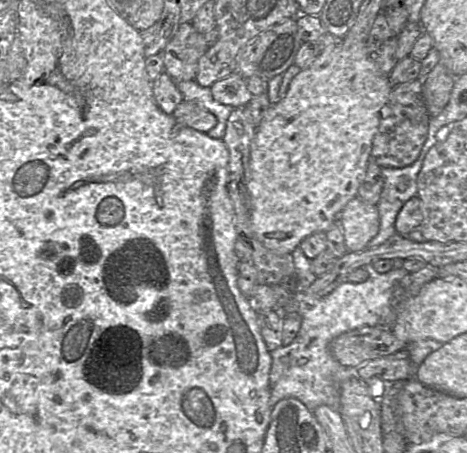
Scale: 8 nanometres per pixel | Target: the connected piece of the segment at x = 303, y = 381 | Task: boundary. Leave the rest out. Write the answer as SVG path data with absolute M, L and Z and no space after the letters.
M372 263L362 268L369 274L365 282L342 282L330 294L319 299L309 308L305 308L301 315L300 329L294 340L289 345L282 345L270 352L272 361L269 374L269 403L272 407L283 398L293 397L304 403L311 411L321 405L327 405L339 411L340 386L344 381L357 376L357 374L355 368L344 366L333 357L329 350L331 341L345 332L362 327L375 327L381 316L386 315L389 309L401 300L398 299L398 283L407 274L411 274L406 272L404 268L394 268L387 273L379 273L373 268Z

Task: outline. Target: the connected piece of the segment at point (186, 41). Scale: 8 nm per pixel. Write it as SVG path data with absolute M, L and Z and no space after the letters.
M191 22L181 23L162 52L165 72L174 81L195 80L198 61L209 47Z

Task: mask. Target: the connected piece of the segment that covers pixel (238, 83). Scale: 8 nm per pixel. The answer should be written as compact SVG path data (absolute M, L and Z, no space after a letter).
M237 72L215 81L210 86L213 98L231 107L245 107L253 98L247 88L246 80Z

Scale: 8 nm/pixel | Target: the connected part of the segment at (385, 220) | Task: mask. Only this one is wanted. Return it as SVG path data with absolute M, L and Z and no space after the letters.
M423 161L403 168L382 168L384 186L378 203L380 227L367 249L373 249L396 234L395 223L404 204L417 195L417 178Z

